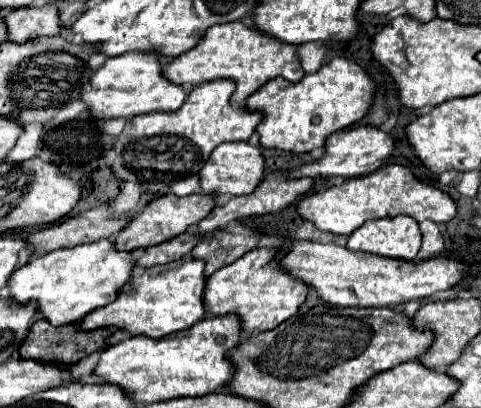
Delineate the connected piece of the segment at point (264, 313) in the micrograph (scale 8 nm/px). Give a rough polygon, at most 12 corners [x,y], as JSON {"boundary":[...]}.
{"boundary":[[280,244],[254,248],[206,282],[208,316],[246,334],[294,316],[310,286]]}

